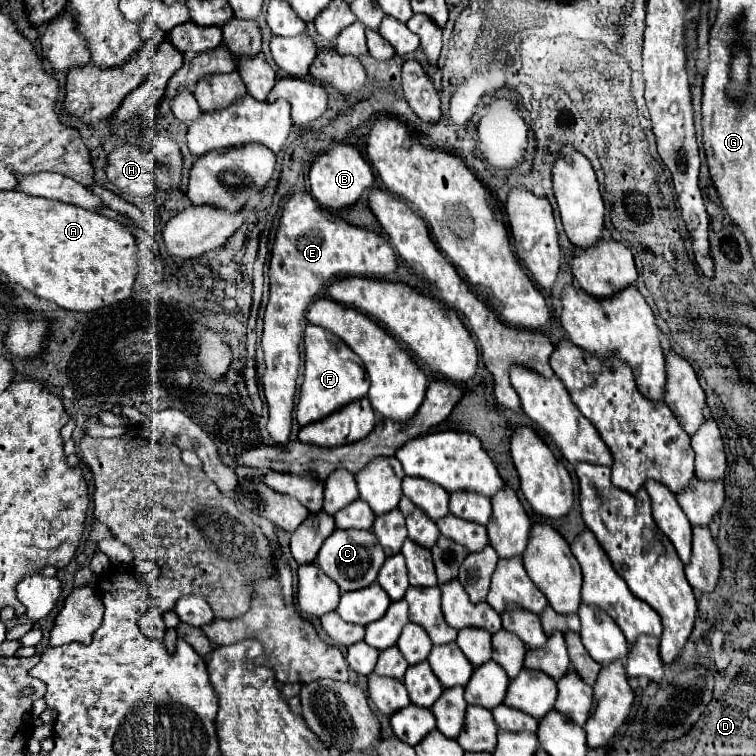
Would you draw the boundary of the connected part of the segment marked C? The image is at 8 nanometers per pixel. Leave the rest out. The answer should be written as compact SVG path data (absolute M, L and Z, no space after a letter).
M335 529L323 543L315 563L325 571L325 575L329 575L339 589L345 591L357 591L363 587L369 587L371 583L375 583L377 573L381 569L385 561L385 553L379 547L379 541L375 539L373 531L359 531L359 529Z

